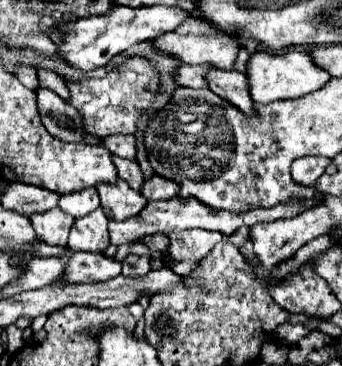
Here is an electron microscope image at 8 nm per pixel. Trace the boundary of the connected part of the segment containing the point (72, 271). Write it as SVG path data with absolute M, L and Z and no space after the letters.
M77 252L67 264L63 280L69 282L105 282L121 274L121 262L105 254Z

